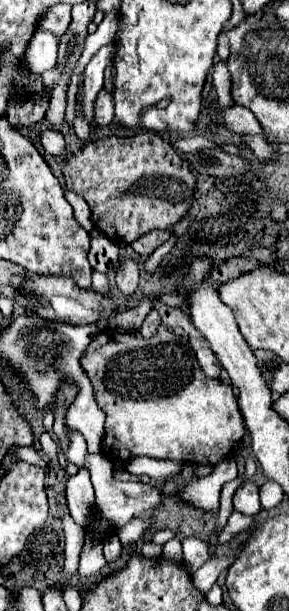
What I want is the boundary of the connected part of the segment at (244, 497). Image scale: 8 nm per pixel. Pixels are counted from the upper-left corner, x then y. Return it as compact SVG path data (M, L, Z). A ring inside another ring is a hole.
M244 482L236 494L234 494L234 508L242 514L258 514L260 512L260 496L258 496L258 486L254 482Z

